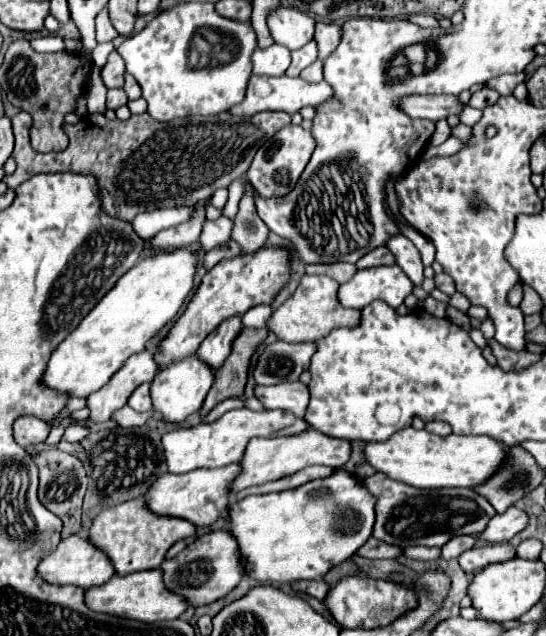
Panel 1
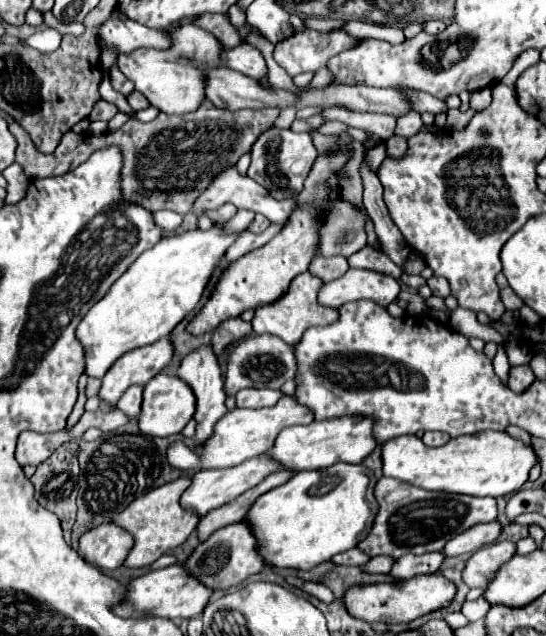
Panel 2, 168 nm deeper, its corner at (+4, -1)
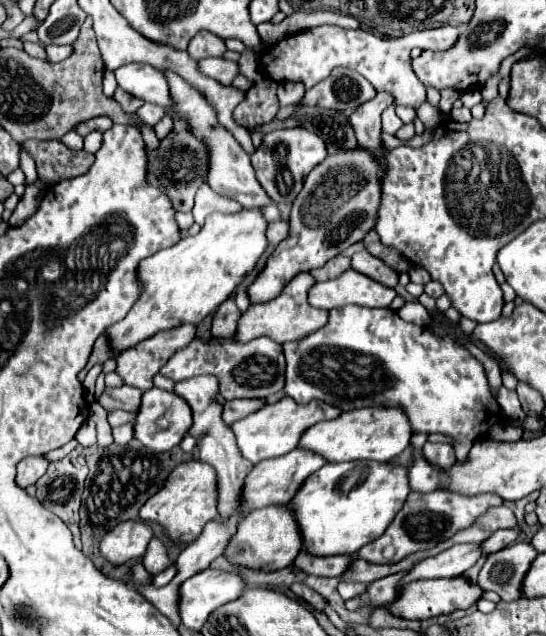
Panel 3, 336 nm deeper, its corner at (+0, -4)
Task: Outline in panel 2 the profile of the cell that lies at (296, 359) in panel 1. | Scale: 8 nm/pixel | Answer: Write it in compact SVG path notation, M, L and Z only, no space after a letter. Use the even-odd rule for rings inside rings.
M249 335L237 343L235 351L229 357L225 393L235 395L239 389L245 389L245 387L279 389L285 381L295 379L295 375L297 375L297 359L293 353L293 345L273 335Z

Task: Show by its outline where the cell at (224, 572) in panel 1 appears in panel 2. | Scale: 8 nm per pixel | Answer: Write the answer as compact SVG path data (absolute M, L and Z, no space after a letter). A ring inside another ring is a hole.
M239 521L239 523L227 525L223 529L217 529L207 541L199 543L191 551L191 555L187 557L183 567L187 569L189 575L195 573L197 581L201 581L207 589L211 589L211 591L227 591L229 587L239 585L249 575L259 573L263 569L263 561L257 555L255 547L257 547L257 541L251 535L249 527L243 521Z

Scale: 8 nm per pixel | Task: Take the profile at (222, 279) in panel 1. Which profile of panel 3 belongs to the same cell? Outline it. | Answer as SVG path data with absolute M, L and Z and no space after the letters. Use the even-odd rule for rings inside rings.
M361 146L331 154L317 164L317 168L305 178L303 190L293 200L289 238L275 248L267 266L247 290L251 302L273 300L273 296L277 296L295 274L321 268L327 260L363 240L377 222L385 168L385 160Z

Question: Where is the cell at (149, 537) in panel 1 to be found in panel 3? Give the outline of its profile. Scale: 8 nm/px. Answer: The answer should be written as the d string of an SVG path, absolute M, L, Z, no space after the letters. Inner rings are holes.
M189 460L185 464L179 464L171 472L169 480L165 480L165 486L143 504L139 516L141 520L159 522L175 544L193 542L203 532L205 524L211 520L217 520L219 516L217 512L217 476L211 464L205 464L199 460Z

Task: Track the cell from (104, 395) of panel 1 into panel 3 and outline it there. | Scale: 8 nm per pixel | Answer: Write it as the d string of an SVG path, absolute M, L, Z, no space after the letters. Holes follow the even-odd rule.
M183 324L181 328L171 328L169 332L157 332L157 336L121 352L117 358L117 372L125 384L149 390L153 386L153 376L179 348L187 346L195 338L195 332L195 324Z

